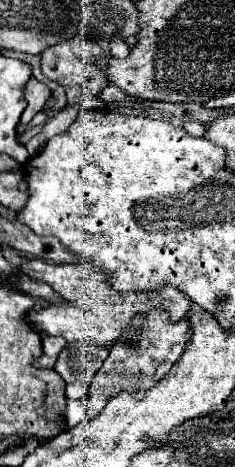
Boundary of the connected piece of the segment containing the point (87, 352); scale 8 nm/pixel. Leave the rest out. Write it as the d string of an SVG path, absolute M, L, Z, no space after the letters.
M67 345L59 355L55 371L63 377L67 389L67 399L85 399L89 395L89 385L95 373L101 369L107 359L105 347L85 347L85 345Z

